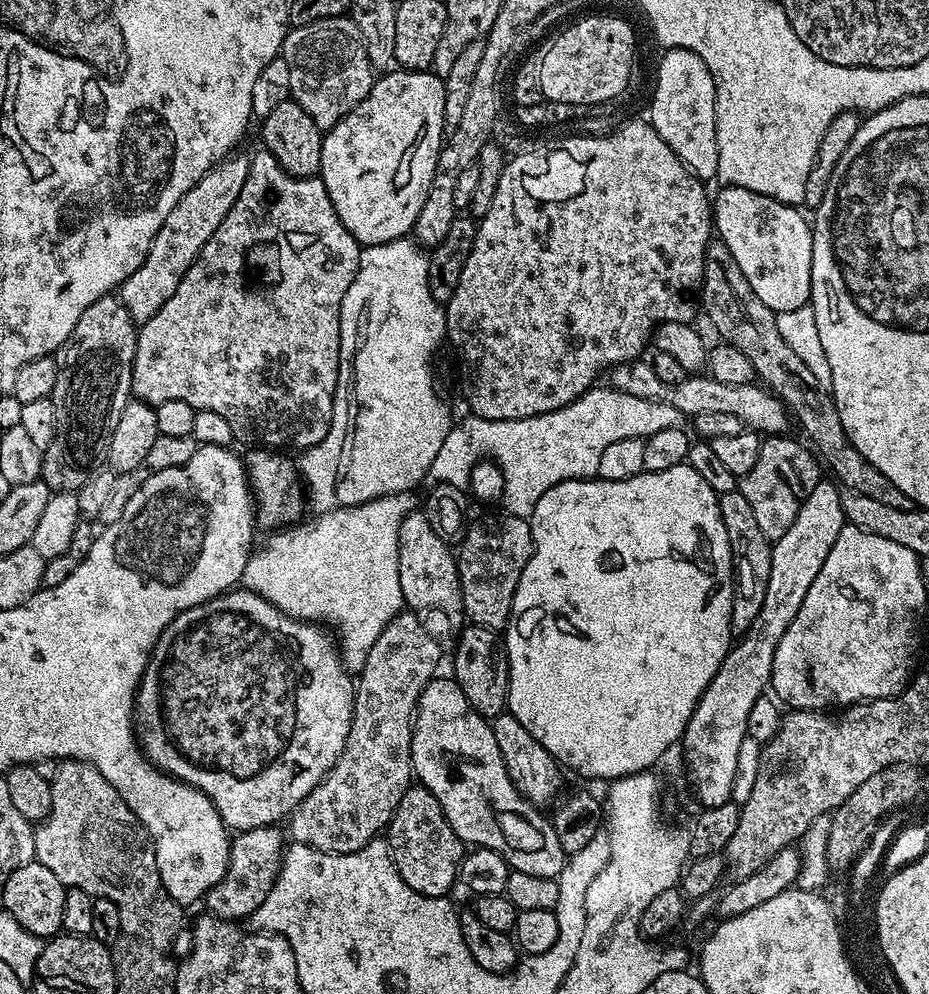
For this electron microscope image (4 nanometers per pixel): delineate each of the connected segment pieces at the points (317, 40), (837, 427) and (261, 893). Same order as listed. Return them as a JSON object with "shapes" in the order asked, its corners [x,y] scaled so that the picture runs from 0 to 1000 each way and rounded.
{"shapes":[[[[374,15],[315,27],[306,39],[304,55],[308,66],[312,66],[313,100],[319,101],[321,107],[325,107],[325,111],[329,111],[329,115],[334,115],[334,119],[338,119],[338,123],[347,131],[361,127],[368,118],[377,115],[377,111],[381,111],[381,107],[385,107],[385,103],[390,103],[390,99],[398,95],[403,84],[403,69],[394,54],[390,34],[385,34],[385,26],[381,26]]],[[[776,243],[763,244],[762,254],[758,257],[756,298],[757,294],[756,314],[762,317],[763,324],[779,337],[776,339],[783,345],[794,348],[794,352],[799,352],[799,356],[803,356],[803,360],[807,360],[817,385],[827,393],[833,395],[848,409],[856,426],[858,423],[861,426],[862,433],[874,442],[875,448],[873,447],[873,450],[882,456],[885,463],[885,458],[887,458],[888,464],[886,463],[886,466],[889,471],[889,466],[891,466],[892,473],[909,486],[907,490],[919,497],[932,497],[932,501],[941,501],[941,505],[950,505],[954,509],[962,509],[962,513],[975,513],[983,510],[982,503],[975,501],[975,497],[971,497],[971,493],[967,493],[967,489],[962,489],[962,485],[958,485],[958,481],[954,481],[954,477],[949,477],[949,473],[941,473],[941,469],[936,469],[936,465],[932,465],[932,461],[928,461],[928,457],[924,457],[921,450],[913,443],[911,433],[906,429],[906,421],[902,421],[900,405],[897,404],[893,395],[885,392],[885,388],[881,388],[876,376],[872,376],[871,370],[861,363],[859,356],[855,356],[855,352],[850,352],[850,348],[846,348],[846,344],[842,341],[842,336],[837,332],[835,315],[827,311],[825,306],[813,298],[807,285],[800,278],[799,272],[794,270],[794,265],[787,258],[786,252]]],[[[290,831],[287,833],[274,833],[264,837],[254,837],[249,842],[250,854],[245,864],[245,874],[235,887],[224,896],[222,902],[223,916],[236,926],[249,926],[251,928],[262,927],[270,924],[276,919],[278,911],[286,907],[286,899],[295,891],[295,887],[301,878],[301,869],[306,866],[306,855],[308,852],[308,841],[300,832]]]]}

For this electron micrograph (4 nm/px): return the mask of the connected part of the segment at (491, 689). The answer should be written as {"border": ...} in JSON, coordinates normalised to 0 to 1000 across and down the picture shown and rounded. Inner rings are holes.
{"border":[[[505,627],[503,630],[498,631],[495,635],[495,639],[490,642],[489,650],[491,653],[487,656],[487,676],[485,679],[489,681],[491,689],[497,694],[497,698],[502,698],[502,706],[506,706],[506,710],[510,710],[510,714],[517,720],[522,722],[533,722],[539,720],[547,711],[547,691],[549,690],[549,670],[547,669],[547,656],[543,652],[543,646],[537,635],[520,632],[518,628]]]}

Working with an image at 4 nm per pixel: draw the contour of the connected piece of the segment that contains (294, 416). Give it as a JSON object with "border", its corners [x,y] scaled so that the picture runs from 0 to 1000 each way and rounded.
{"border":[[[280,151],[276,158],[272,156],[267,162],[265,187],[260,187],[256,203],[248,207],[248,215],[239,219],[239,227],[235,227],[226,243],[217,247],[213,260],[205,272],[200,272],[196,284],[192,284],[192,292],[187,292],[183,304],[179,304],[179,308],[174,308],[166,320],[150,327],[142,369],[142,398],[165,408],[174,404],[205,404],[212,414],[230,413],[243,421],[255,444],[276,443],[271,445],[290,453],[330,453],[347,445],[355,433],[366,375],[366,309],[368,300],[372,300],[372,292],[377,292],[377,284],[381,284],[383,279],[389,253],[390,246],[375,234],[372,227],[368,227],[343,176],[321,179],[308,175],[308,171],[304,171],[304,167],[287,151]]]}

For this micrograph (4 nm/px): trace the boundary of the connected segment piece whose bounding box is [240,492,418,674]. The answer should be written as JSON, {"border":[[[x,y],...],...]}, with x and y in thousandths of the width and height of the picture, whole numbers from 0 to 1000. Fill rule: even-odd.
{"border":[[[443,495],[408,499],[393,507],[343,516],[336,521],[340,523],[328,522],[290,538],[293,540],[268,558],[265,573],[260,573],[258,588],[262,595],[286,602],[286,606],[319,624],[362,632],[360,640],[364,645],[366,663],[376,677],[385,678],[390,670],[394,670],[394,662],[398,662],[407,638],[411,638],[423,622],[437,612],[428,577],[428,533],[439,517],[449,514],[450,503],[448,507],[446,500]]]}

